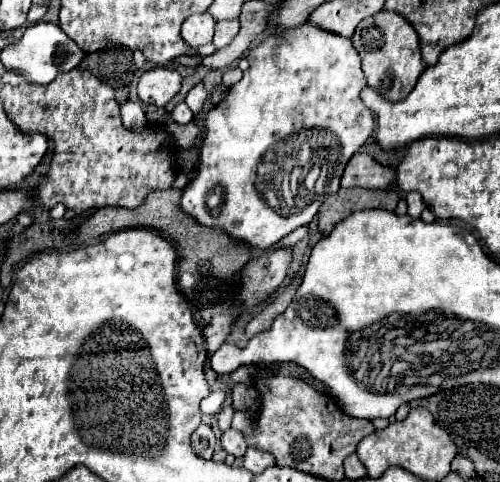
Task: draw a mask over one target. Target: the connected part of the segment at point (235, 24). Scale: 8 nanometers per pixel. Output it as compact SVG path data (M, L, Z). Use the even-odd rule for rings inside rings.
M230 19L230 21L218 21L216 23L216 33L214 33L214 47L220 49L220 47L226 47L240 31L239 19Z

